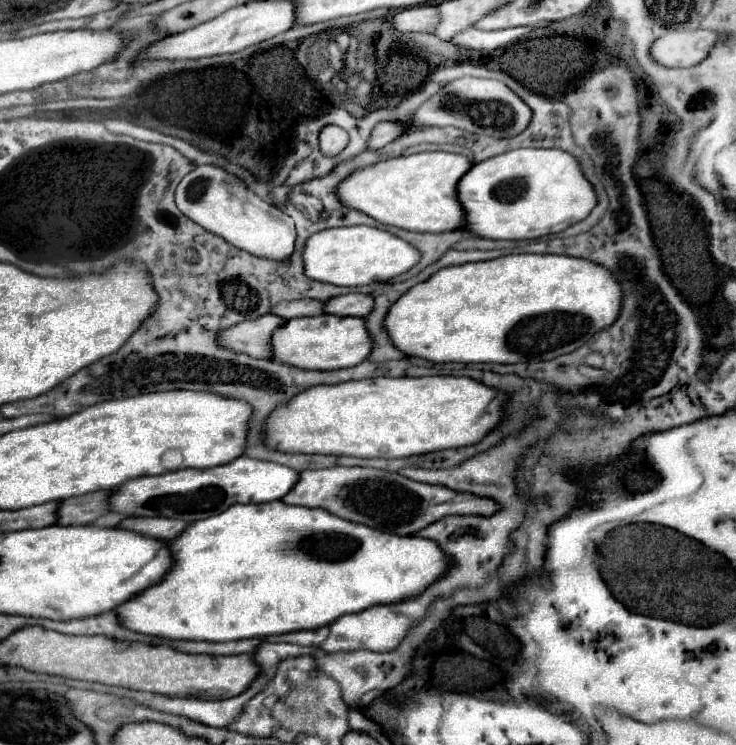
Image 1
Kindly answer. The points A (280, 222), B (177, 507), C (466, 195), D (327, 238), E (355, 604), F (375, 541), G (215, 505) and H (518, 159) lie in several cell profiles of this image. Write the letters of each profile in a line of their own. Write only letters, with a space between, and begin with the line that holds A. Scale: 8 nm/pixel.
A
B G
C H
D
E F

